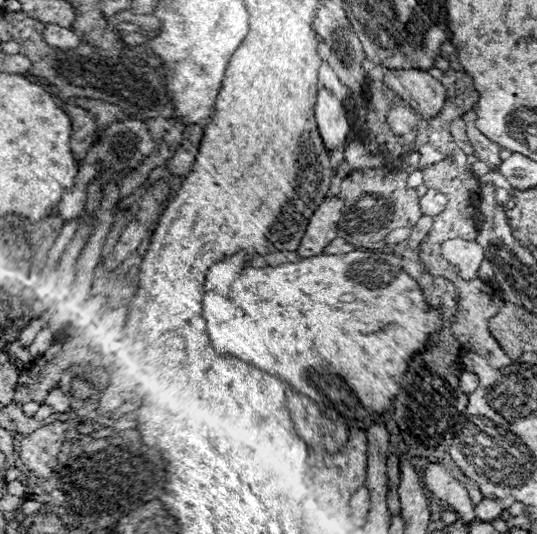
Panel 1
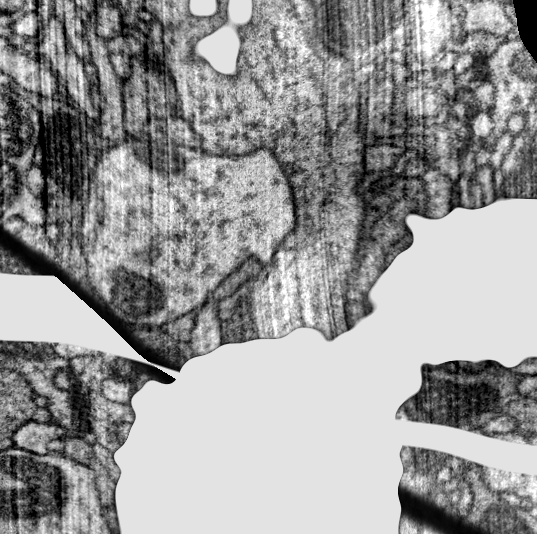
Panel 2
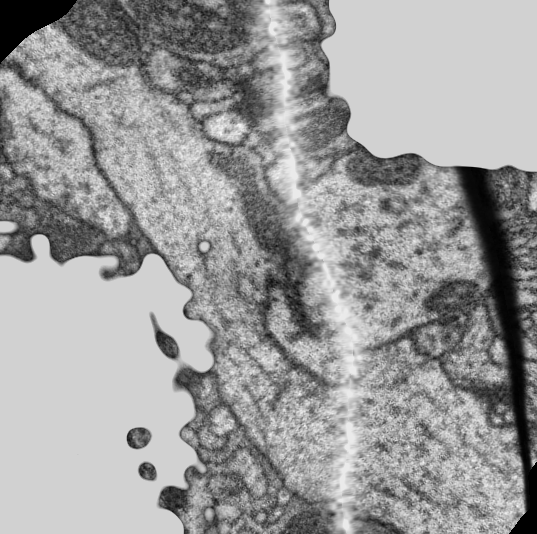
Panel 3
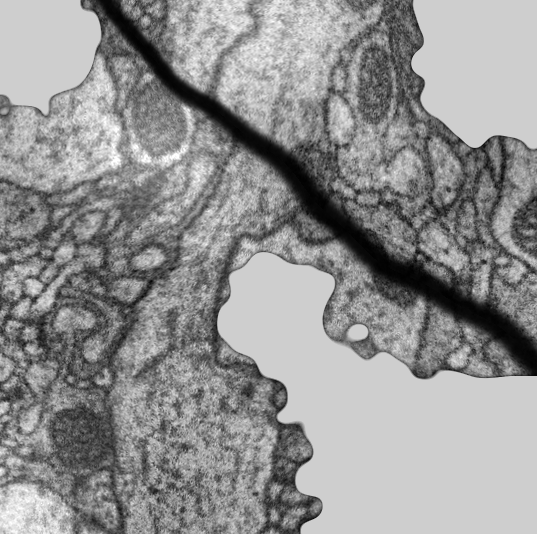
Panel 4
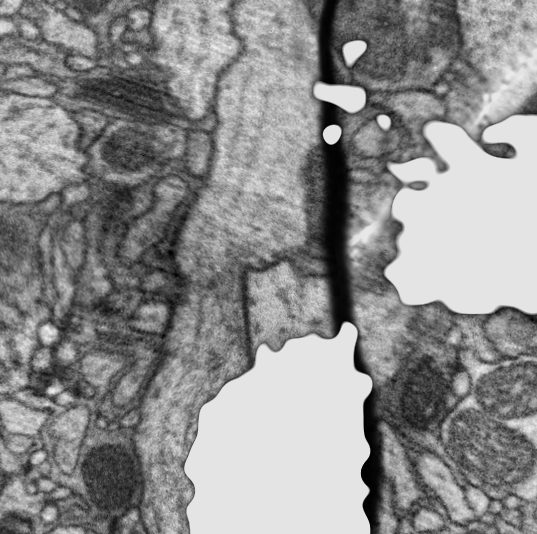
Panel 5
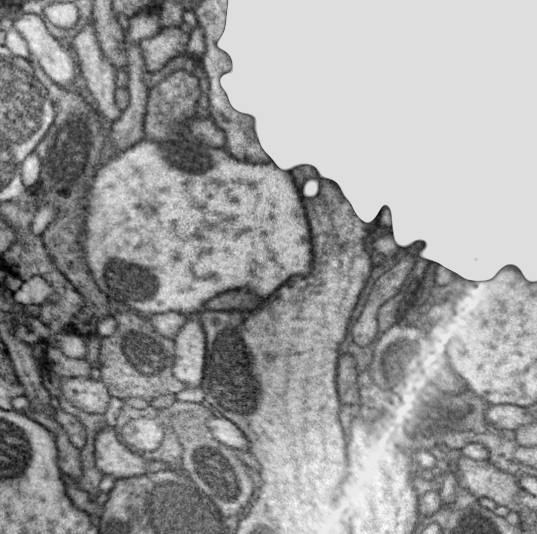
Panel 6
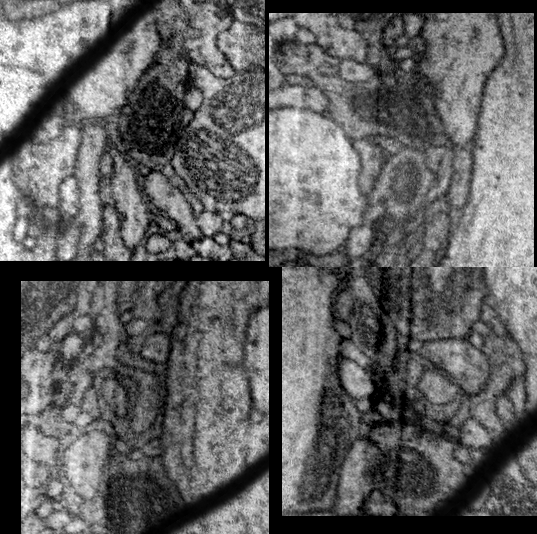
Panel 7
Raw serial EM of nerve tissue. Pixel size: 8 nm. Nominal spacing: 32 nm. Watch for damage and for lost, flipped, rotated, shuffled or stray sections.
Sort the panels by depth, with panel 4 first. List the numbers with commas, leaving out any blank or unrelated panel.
4, 6, 5, 2, 7, 1, 3

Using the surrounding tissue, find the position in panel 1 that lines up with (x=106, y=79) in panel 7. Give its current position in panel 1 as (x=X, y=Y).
(x=374, y=360)

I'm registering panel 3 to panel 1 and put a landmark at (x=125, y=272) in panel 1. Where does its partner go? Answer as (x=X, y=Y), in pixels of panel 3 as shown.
(x=199, y=382)

